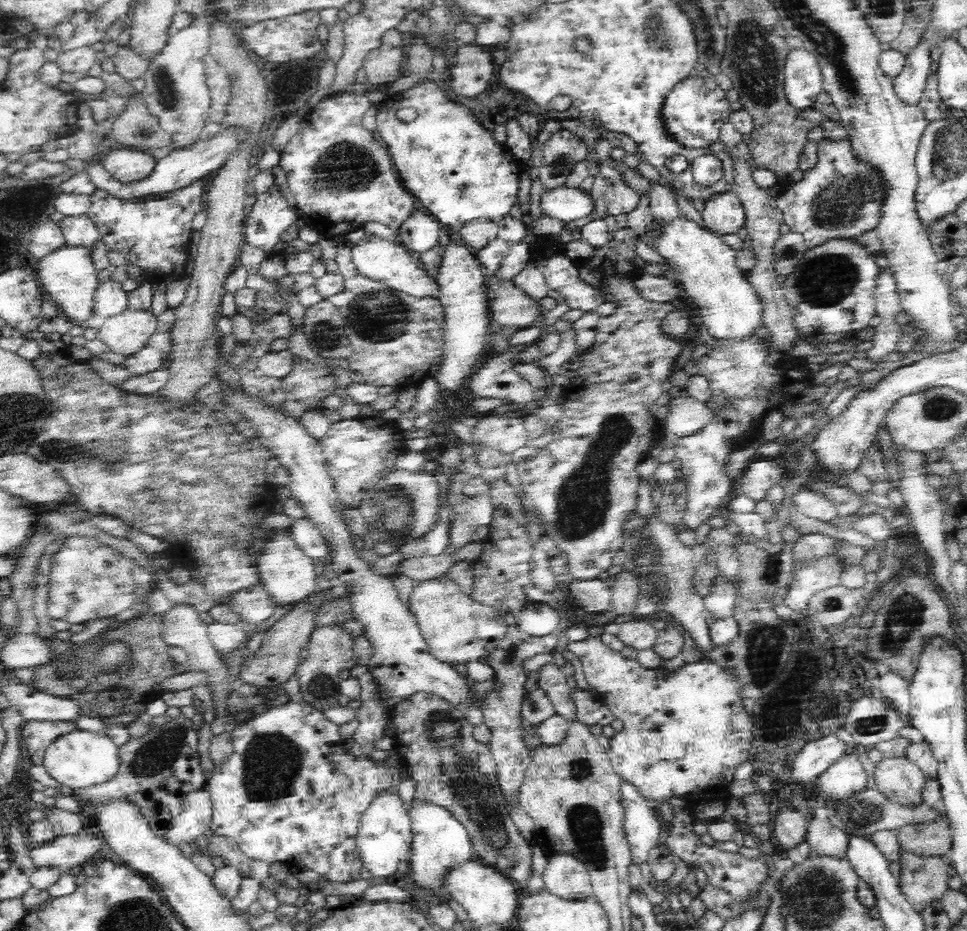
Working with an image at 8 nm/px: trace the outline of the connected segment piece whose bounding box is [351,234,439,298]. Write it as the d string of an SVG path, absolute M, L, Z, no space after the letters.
M366 234L366 238L351 248L351 260L357 272L365 278L384 283L389 289L405 293L410 297L433 297L435 292L439 291L437 280L427 276L417 257L398 240L386 240Z

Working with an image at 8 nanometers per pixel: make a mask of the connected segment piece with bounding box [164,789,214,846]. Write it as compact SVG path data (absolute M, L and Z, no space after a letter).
M205 789L196 790L185 797L181 814L172 820L165 837L170 844L190 843L210 830L214 816L212 799Z

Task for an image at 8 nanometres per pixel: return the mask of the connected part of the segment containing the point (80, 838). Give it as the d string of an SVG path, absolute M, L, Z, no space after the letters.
M93 827L85 828L78 834L55 837L44 844L28 843L28 856L32 858L35 869L56 867L68 871L74 866L94 862L94 855L102 842Z

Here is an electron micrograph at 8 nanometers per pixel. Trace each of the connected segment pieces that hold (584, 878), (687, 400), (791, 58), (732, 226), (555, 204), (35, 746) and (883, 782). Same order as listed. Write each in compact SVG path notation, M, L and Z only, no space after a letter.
M548 855L542 878L550 896L569 902L584 902L594 897L588 869L572 855Z
M691 396L674 398L669 402L668 417L661 426L670 435L680 438L683 436L690 436L700 432L706 425L708 425L713 418L714 412L712 412L706 403L693 400Z
M804 47L791 49L785 63L784 95L799 111L813 107L823 91L823 75L815 55Z
M734 191L718 193L711 201L704 202L704 205L702 218L713 233L736 234L740 228L745 228L746 213Z
M546 188L540 194L540 207L550 218L568 223L592 212L592 197L581 188Z
M27 721L21 729L21 736L26 743L28 755L30 755L30 763L35 765L44 764L44 756L48 752L48 748L62 738L64 734L68 734L76 730L78 726L74 722L40 722Z
M886 758L878 763L872 778L876 781L876 791L882 793L890 801L900 805L916 805L922 803L922 788L927 782L925 775L916 764L904 758Z

